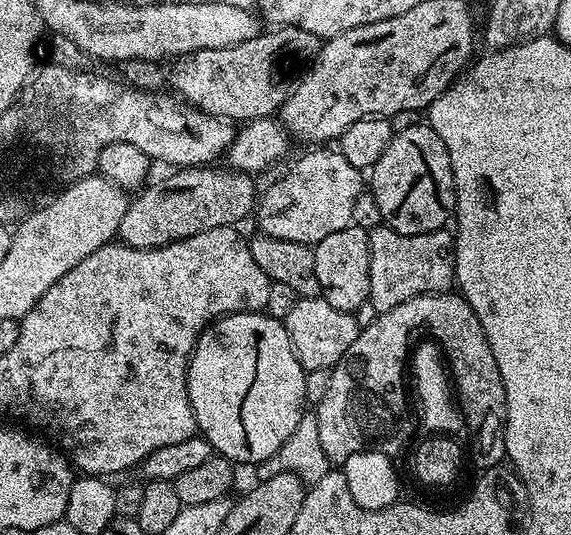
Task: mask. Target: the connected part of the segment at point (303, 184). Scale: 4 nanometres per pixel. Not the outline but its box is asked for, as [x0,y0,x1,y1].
[257,148,365,244]

